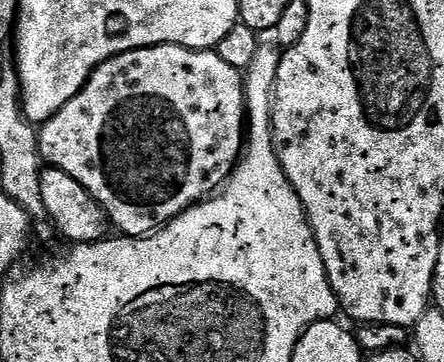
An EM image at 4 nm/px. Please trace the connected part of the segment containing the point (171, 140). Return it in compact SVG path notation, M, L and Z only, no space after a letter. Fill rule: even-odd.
M148 46L142 50L123 52L104 62L87 80L85 87L40 127L39 145L42 159L52 169L67 172L67 176L79 180L79 184L83 184L83 188L87 188L91 197L105 209L110 223L116 229L117 226L121 229L118 231L124 237L144 238L145 235L160 230L162 226L178 218L184 210L190 210L224 187L243 153L243 131L246 126L246 94L242 71L231 68L231 64L225 63L213 50L188 50L182 46Z

